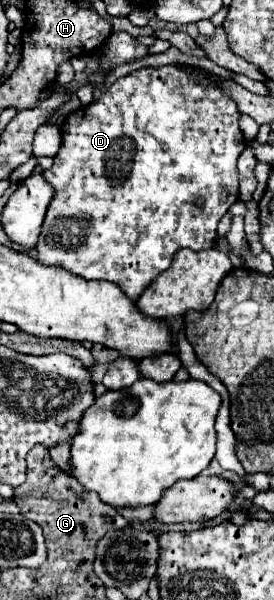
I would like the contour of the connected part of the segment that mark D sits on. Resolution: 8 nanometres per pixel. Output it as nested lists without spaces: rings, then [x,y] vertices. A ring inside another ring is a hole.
[[[163,65],[163,67],[143,67],[139,71],[133,71],[121,79],[117,79],[103,95],[99,101],[93,101],[87,107],[81,107],[73,111],[65,123],[61,125],[61,149],[55,155],[55,163],[51,169],[43,171],[41,175],[45,181],[55,189],[55,195],[47,207],[47,215],[43,221],[43,229],[39,235],[37,243],[37,261],[41,265],[57,265],[63,267],[87,281],[111,281],[121,287],[121,291],[131,299],[137,301],[139,295],[149,287],[155,277],[165,271],[171,265],[173,255],[183,249],[211,249],[215,245],[217,237],[217,223],[221,217],[229,211],[229,207],[239,201],[239,169],[237,169],[237,159],[245,147],[245,137],[239,129],[239,111],[237,105],[233,103],[231,97],[223,95],[213,83],[199,83],[193,81],[183,69],[173,67],[173,65]],[[197,199],[203,199],[203,205],[195,205]]]

